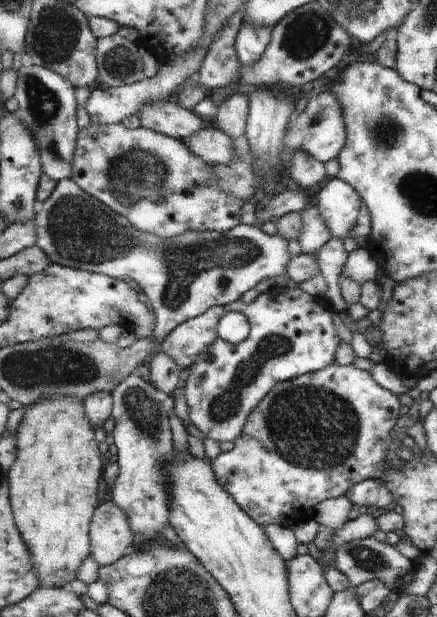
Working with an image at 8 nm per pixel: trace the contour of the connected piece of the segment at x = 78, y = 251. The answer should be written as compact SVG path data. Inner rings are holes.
M72 178L58 182L52 197L39 204L34 221L37 225L37 245L49 255L52 264L78 268L93 274L98 272L118 279L126 279L128 276L146 291L157 315L153 333L155 353L149 356L148 362L160 352L166 336L180 324L206 313L214 306L226 307L228 304L237 302L244 293L254 289L260 281L278 278L282 287L294 288L298 285L294 280L290 280L288 275L289 261L296 256L296 253L299 253L296 244L278 233L270 236L256 225L240 224L227 232L191 231L175 238L160 238L158 234L143 232L134 227L127 217L86 193Z

